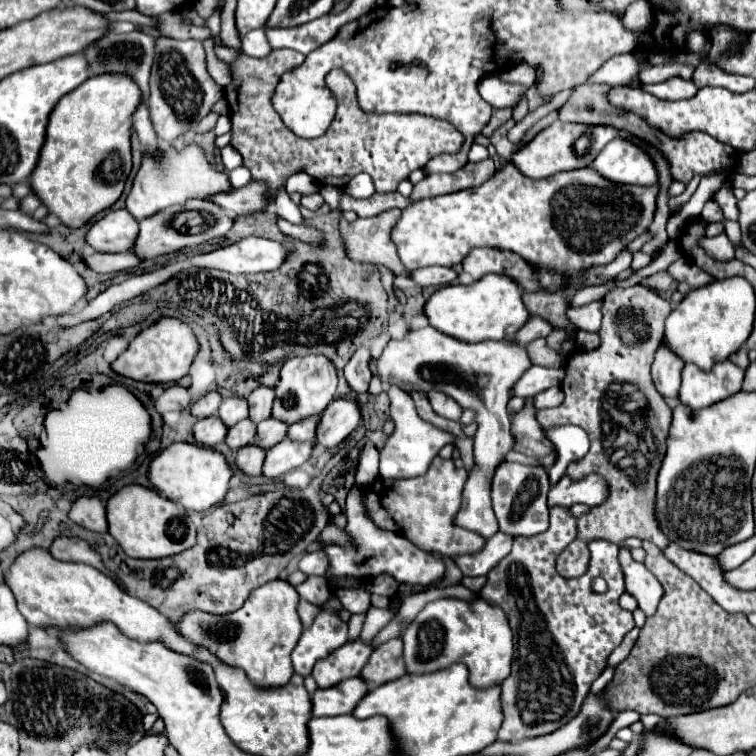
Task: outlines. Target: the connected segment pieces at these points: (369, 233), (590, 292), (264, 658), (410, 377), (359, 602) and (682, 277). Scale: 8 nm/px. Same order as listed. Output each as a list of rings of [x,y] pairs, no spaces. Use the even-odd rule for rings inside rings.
[[[392,208],[384,214],[372,216],[372,218],[358,218],[356,222],[348,224],[342,218],[340,232],[344,238],[344,246],[348,250],[348,256],[354,262],[368,262],[368,264],[384,264],[394,274],[406,274],[398,254],[396,246],[390,240],[390,230],[400,218],[400,210]]]
[[[596,286],[596,288],[582,288],[574,298],[572,298],[572,308],[580,308],[580,306],[586,306],[594,300],[602,300],[604,292],[610,292],[614,286]]]
[[[276,578],[252,590],[238,612],[226,616],[214,616],[198,610],[188,612],[182,622],[178,622],[178,630],[188,640],[208,646],[208,650],[212,650],[212,654],[216,654],[224,664],[240,666],[256,686],[282,686],[294,674],[290,654],[304,630],[298,616],[298,602],[300,596],[296,588],[288,580]]]
[[[426,326],[422,330],[412,330],[402,340],[390,340],[380,358],[372,358],[368,364],[372,376],[380,378],[380,382],[386,386],[394,384],[406,392],[440,390],[452,396],[462,408],[476,410],[476,422],[478,422],[478,430],[474,436],[476,466],[468,474],[462,506],[454,524],[472,530],[486,540],[498,532],[498,522],[490,500],[490,480],[494,476],[496,466],[504,460],[504,454],[512,450],[516,444],[506,404],[510,400],[510,388],[530,368],[530,364],[532,362],[528,358],[526,348],[514,344],[512,340],[498,340],[498,342],[488,340],[488,342],[468,344],[450,338],[432,326]]]
[[[341,588],[335,594],[343,608],[351,614],[365,613],[371,606],[371,594],[363,588]]]
[[[678,258],[676,262],[672,262],[668,268],[666,268],[666,272],[676,280],[676,282],[686,282],[688,286],[692,286],[692,288],[702,288],[702,286],[708,286],[714,278],[708,274],[708,272],[704,272],[702,268],[698,268],[692,260],[688,260],[688,258]]]

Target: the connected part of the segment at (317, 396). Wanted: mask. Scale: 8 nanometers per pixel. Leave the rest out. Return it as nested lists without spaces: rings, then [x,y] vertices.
[[[302,356],[284,362],[280,370],[280,380],[274,386],[276,398],[272,406],[272,418],[284,424],[294,424],[308,416],[320,416],[324,408],[334,400],[336,384],[338,384],[336,370],[332,362],[328,362],[328,358],[324,356]]]

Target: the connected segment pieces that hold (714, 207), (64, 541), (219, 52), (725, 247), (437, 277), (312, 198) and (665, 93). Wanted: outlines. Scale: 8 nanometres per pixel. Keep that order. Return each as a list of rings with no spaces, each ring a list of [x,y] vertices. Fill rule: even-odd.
[[[709,200],[704,205],[701,217],[708,223],[721,222],[724,219],[720,206],[712,200]]]
[[[68,536],[56,538],[54,544],[50,546],[50,554],[56,560],[84,562],[84,564],[100,568],[104,574],[108,574],[108,570],[104,570],[104,566],[100,566],[100,556],[88,544],[84,544],[80,538],[68,538]]]
[[[219,45],[215,46],[214,51],[218,58],[220,58],[220,60],[223,60],[226,63],[233,62],[240,53],[240,49],[227,48]]]
[[[720,234],[720,236],[714,236],[714,238],[702,238],[700,246],[706,250],[708,256],[712,256],[716,260],[734,258],[734,246],[730,244],[726,234]]]
[[[428,266],[428,268],[418,268],[410,272],[410,280],[416,282],[418,286],[438,286],[438,284],[450,284],[456,280],[456,272],[452,268],[444,266]]]
[[[314,192],[314,194],[306,194],[306,196],[302,196],[302,206],[308,208],[308,210],[318,210],[322,204],[324,204],[324,198],[322,198],[320,192]]]
[[[672,76],[666,82],[660,84],[640,84],[646,92],[658,96],[658,98],[666,98],[666,100],[682,100],[682,98],[690,98],[698,88],[694,86],[692,80],[684,80],[680,76]]]

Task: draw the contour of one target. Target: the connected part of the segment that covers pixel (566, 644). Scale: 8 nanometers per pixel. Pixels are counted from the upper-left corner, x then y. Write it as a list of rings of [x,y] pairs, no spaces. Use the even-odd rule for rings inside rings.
[[[550,508],[550,528],[536,536],[516,538],[512,552],[502,558],[488,574],[486,586],[480,596],[506,612],[514,634],[514,670],[502,684],[502,712],[504,722],[498,730],[502,742],[522,742],[526,738],[550,734],[572,718],[578,716],[590,684],[606,668],[610,652],[622,642],[624,634],[634,628],[632,612],[622,610],[618,604],[624,592],[624,576],[618,564],[618,548],[608,540],[590,542],[590,568],[580,578],[562,578],[556,572],[558,554],[576,538],[576,518],[570,516],[568,508]],[[604,578],[608,592],[598,594],[592,590],[592,582]],[[532,620],[544,622],[544,656],[548,666],[544,676],[522,676],[518,666],[518,640],[520,628],[530,626]]]

